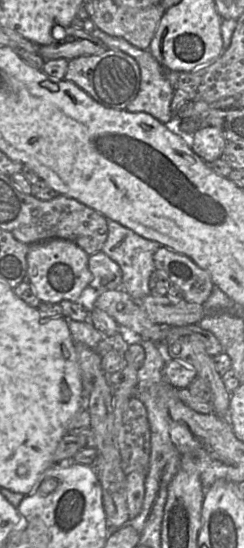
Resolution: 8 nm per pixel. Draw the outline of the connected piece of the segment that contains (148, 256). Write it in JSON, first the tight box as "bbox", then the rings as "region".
{"bbox":[102,219,161,300],"region":[[[106,219],[108,236],[102,252],[116,262],[122,272],[122,282],[119,290],[125,291],[133,300],[141,300],[150,294],[149,279],[154,272],[154,254],[161,246],[158,242],[145,239],[121,224]]]}

